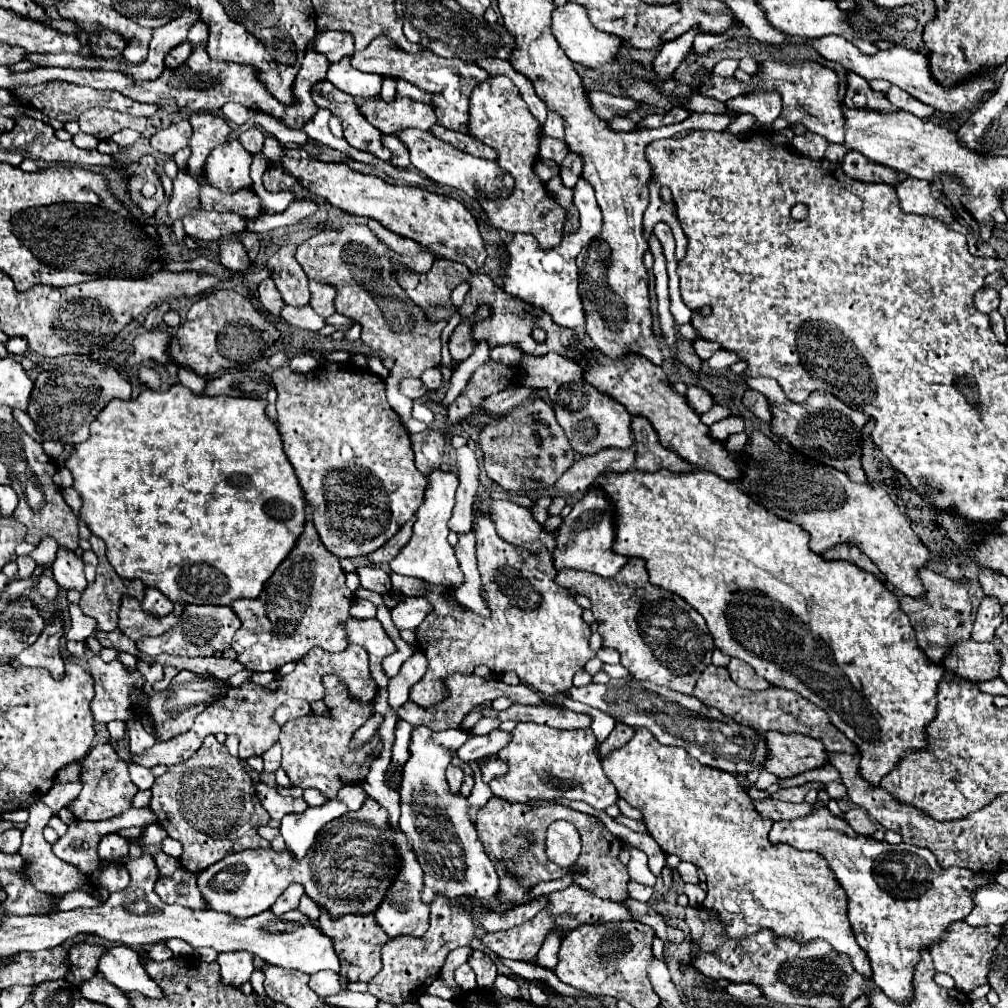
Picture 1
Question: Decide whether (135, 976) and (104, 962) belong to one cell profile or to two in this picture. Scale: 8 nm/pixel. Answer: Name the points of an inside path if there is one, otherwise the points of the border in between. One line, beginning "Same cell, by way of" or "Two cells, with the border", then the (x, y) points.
Same cell, by way of (120, 976)

